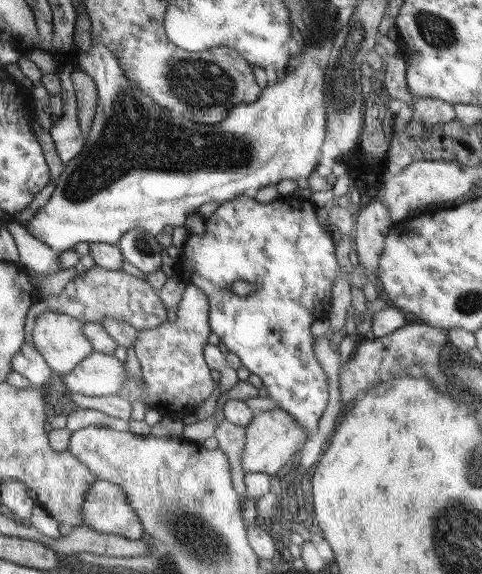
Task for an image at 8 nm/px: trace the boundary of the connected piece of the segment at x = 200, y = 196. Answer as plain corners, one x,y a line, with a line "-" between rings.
101,42
92,45
87,51
81,52
77,56
78,67
84,69
93,79
97,86
97,111
93,120
93,126
90,132
88,132
87,139
84,143
82,152
65,163
62,175
59,176
59,180
55,184
55,189
48,200
48,203
34,215
30,220
30,223
26,228
34,235
38,240
45,242
52,249
57,250
59,253
64,250
72,250
72,248
78,244
78,242
88,243
106,243
117,245
119,240
123,238
123,234
131,228
142,227
146,229
148,233
156,236
156,234
162,232
166,225
172,225
173,227
185,226
186,217
189,214
196,214
198,208
203,203
219,202
222,204
228,200
235,199
240,195
248,195
254,197
256,192
264,186
270,186
278,184
280,180
295,180
299,184
299,189
308,188
308,176
310,172
314,172
314,168
318,166
320,162
320,156
322,156
322,144
324,144
324,136
326,136
326,109
324,102
324,68
320,66
318,61
314,58
315,52
320,52
320,46
322,44
310,44
298,54
296,54
295,60
298,60
298,64
294,68
289,68
279,74
278,80
273,86
266,86
263,90
263,95
254,102
240,103
235,107
232,107
228,111
227,118
222,122
216,124
204,124
197,123
193,120
182,120
182,126
180,127
180,118
170,118
166,114
163,106
160,106
153,102
151,98
148,98
139,88
133,86
131,80
122,73
123,68
119,65
119,60
115,57
115,52
112,52
109,48
103,46

